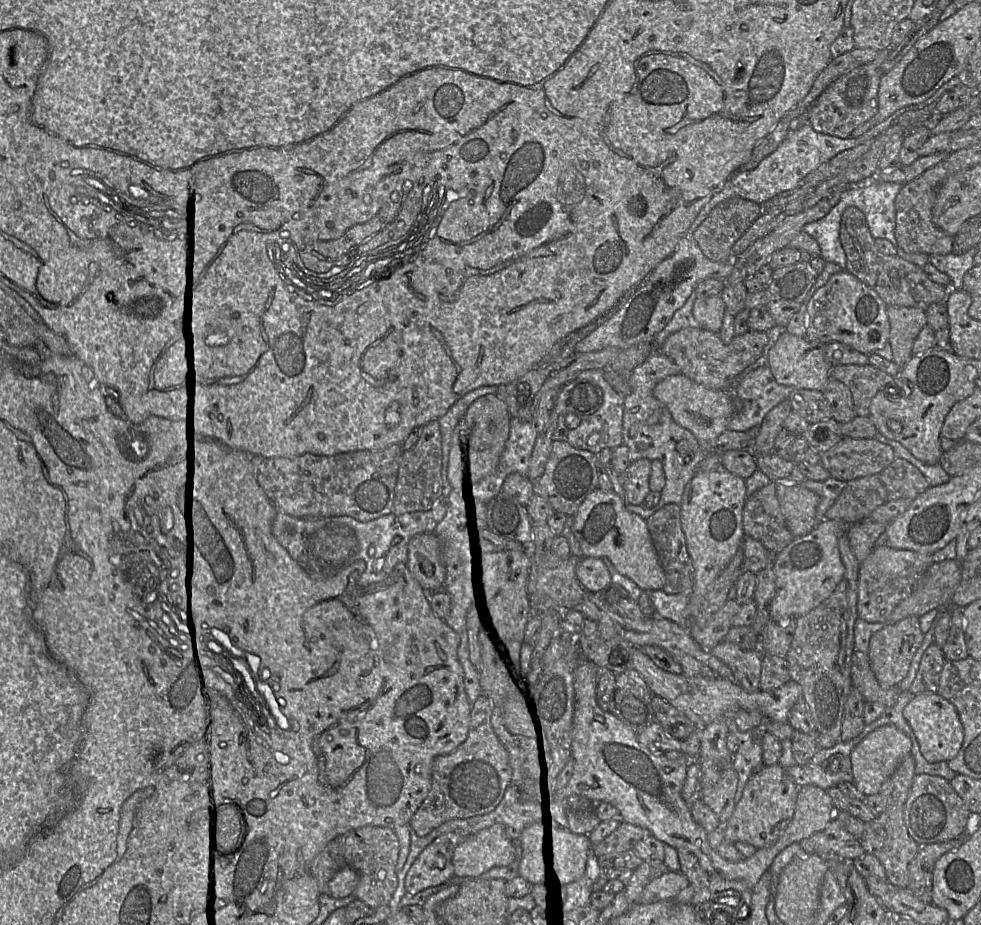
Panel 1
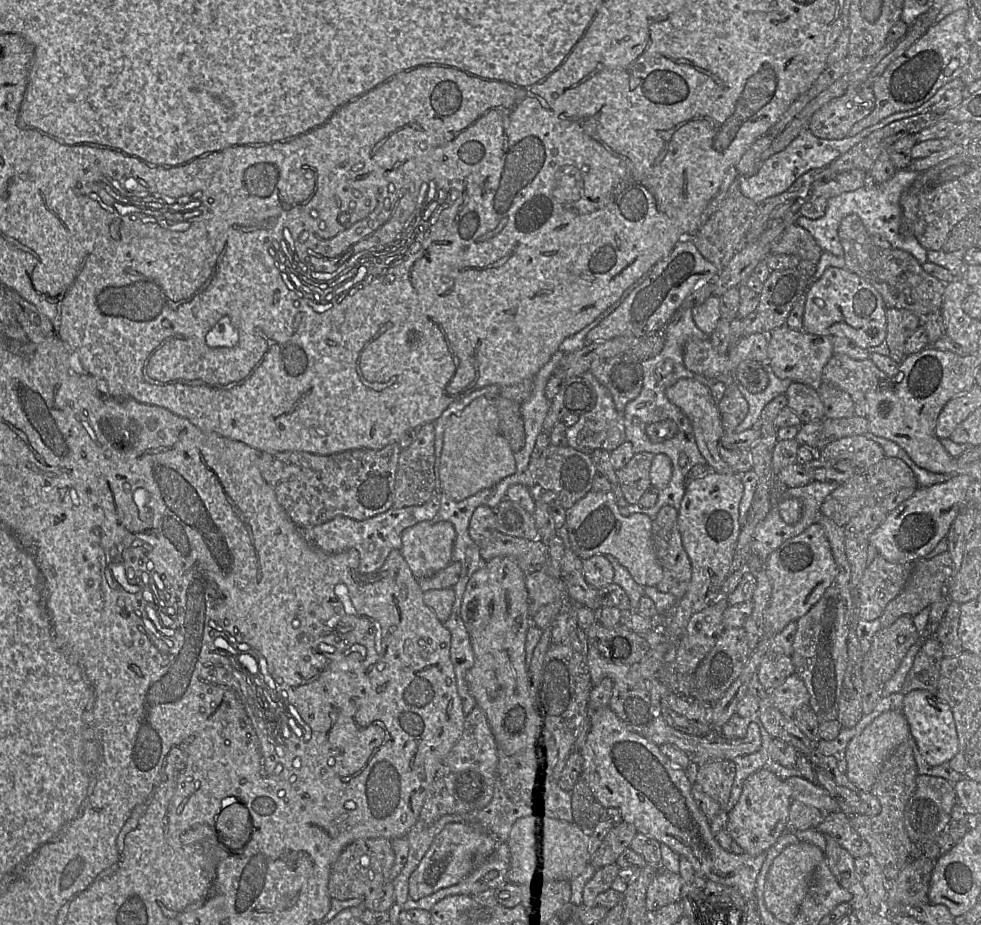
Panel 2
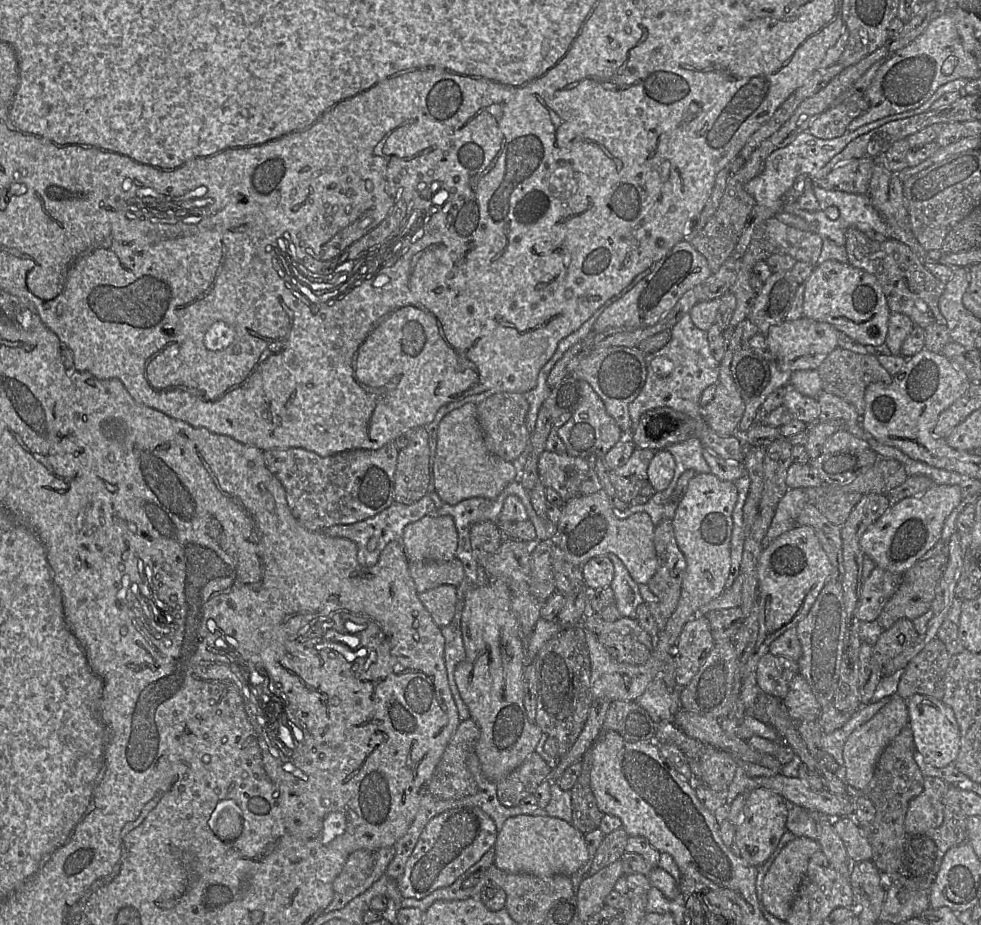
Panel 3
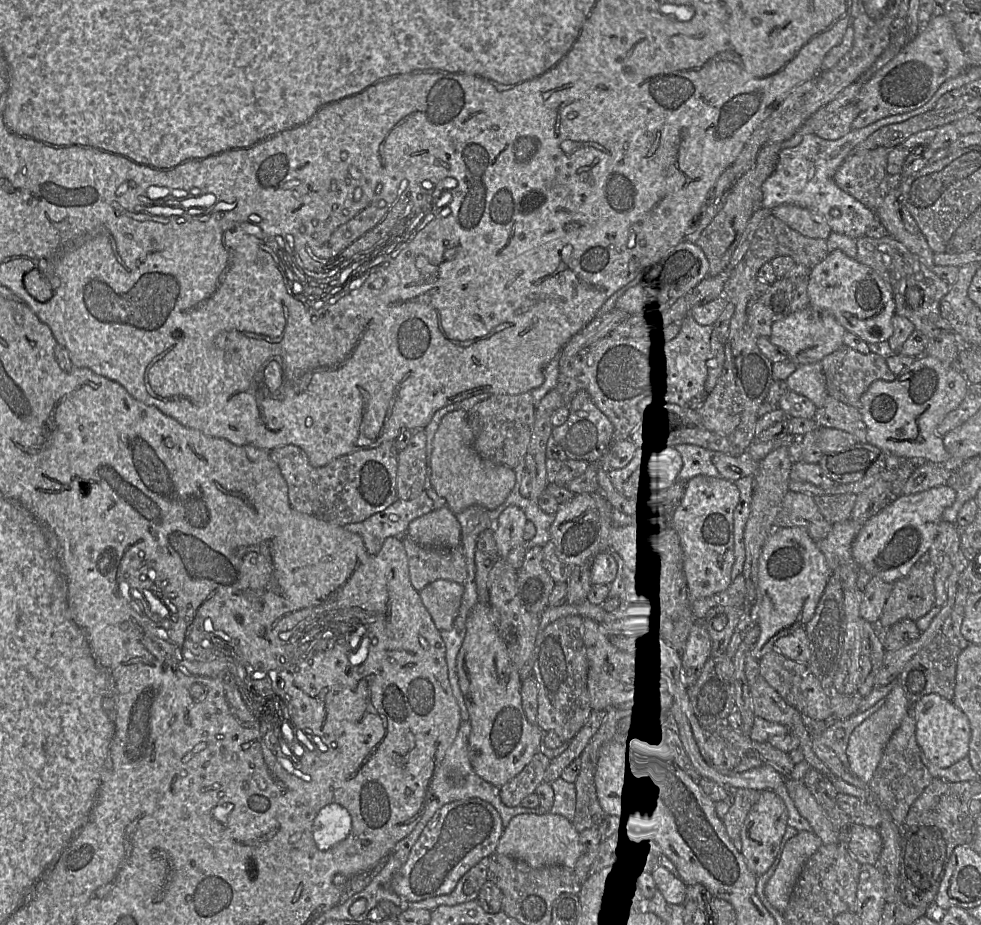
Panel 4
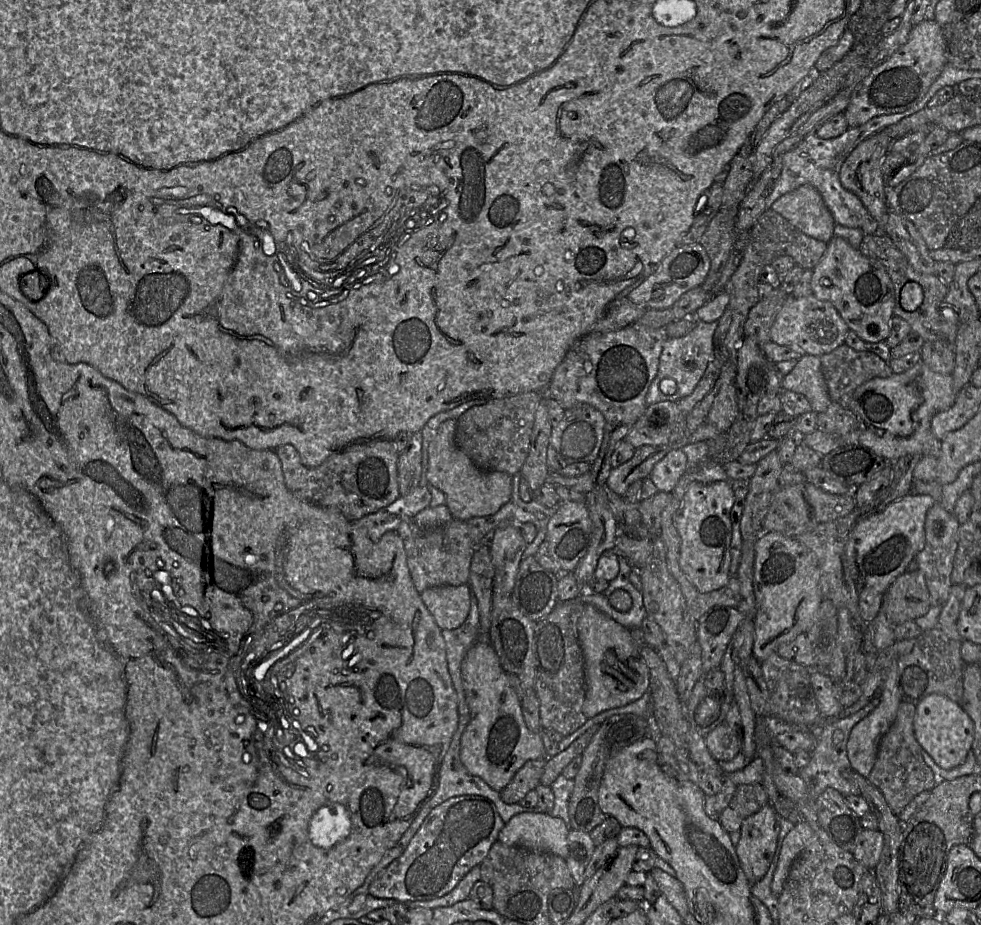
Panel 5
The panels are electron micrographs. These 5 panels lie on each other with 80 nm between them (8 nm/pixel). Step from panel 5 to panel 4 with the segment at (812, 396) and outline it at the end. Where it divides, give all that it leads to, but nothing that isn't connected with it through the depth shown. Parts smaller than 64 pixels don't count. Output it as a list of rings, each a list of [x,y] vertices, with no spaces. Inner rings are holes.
[[[821,362],[797,365],[795,371],[785,380],[785,383],[789,390],[805,396],[817,408],[824,405],[828,396]]]

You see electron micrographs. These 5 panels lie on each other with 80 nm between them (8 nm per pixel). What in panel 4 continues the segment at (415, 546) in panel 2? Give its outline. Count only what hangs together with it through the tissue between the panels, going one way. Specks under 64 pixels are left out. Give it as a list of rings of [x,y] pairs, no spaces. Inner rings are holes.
[[[448,506],[413,520],[406,536],[424,547],[452,549],[461,544],[461,525]]]

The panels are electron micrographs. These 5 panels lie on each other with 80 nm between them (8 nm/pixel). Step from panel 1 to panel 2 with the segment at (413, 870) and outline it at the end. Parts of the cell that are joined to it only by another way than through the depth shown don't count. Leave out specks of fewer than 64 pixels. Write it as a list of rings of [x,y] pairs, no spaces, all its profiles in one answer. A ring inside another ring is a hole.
[[[452,822],[435,836],[429,849],[412,872],[408,880],[408,894],[419,900],[438,890],[455,885],[465,878],[475,867],[479,858],[487,858],[495,851],[497,841],[479,825]]]

